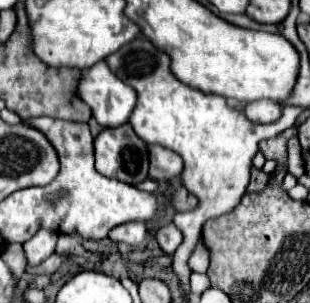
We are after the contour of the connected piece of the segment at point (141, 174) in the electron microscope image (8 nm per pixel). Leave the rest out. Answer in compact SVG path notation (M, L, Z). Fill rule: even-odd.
M129 124L105 128L93 142L95 168L107 178L139 184L147 178L149 152Z

